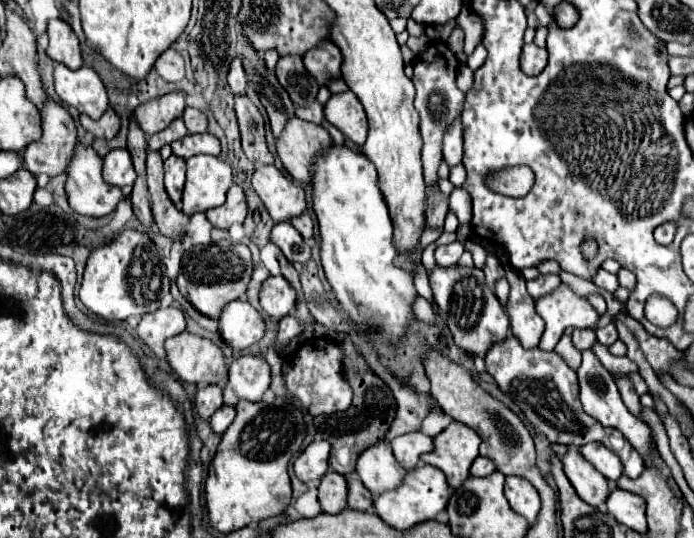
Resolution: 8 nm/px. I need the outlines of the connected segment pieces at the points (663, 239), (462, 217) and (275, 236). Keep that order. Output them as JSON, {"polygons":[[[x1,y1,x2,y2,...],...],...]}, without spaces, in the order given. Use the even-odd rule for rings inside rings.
{"polygons":[[[665,222,665,224,655,228,655,240,659,244,669,244,673,240,675,232,677,232,677,224,675,222]],[[453,188,449,196,449,210,455,212,459,222,469,222,471,220,471,196,463,188]],[[279,222,271,230,271,242,281,248,289,262,307,262,311,258,311,246,303,240,303,236,289,224]]]}

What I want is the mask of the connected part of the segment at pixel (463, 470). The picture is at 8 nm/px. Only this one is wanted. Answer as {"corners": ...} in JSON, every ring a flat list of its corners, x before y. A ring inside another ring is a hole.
{"corners":[[451,422,441,434,433,438,435,448,429,454,423,454,421,460,439,468,447,476,451,488,459,488,469,476,473,460,479,456,481,438,469,426]]}

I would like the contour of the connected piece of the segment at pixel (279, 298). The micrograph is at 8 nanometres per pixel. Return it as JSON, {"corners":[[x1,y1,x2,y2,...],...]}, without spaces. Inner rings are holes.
{"corners":[[269,276,261,286,261,308,269,318,281,320,295,308,295,290,281,276]]}

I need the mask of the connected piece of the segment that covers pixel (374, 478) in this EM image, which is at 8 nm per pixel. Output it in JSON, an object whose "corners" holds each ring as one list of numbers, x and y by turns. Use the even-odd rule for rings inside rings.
{"corners":[[379,442,375,446,365,448,357,458,355,472,373,496,399,486,405,474,405,470,395,462,387,442]]}

